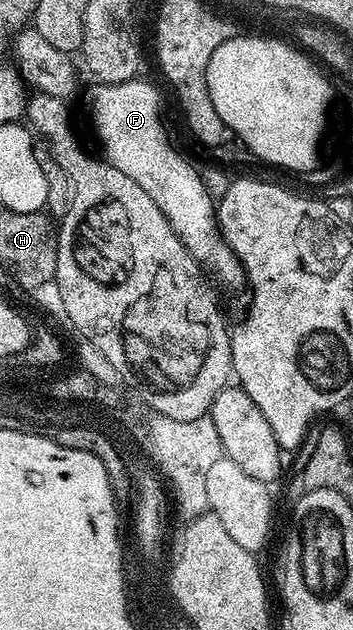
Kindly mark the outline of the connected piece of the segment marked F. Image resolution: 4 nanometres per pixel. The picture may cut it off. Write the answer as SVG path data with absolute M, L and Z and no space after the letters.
M142 77L123 83L98 83L90 91L90 119L102 142L101 154L106 162L120 169L124 177L132 177L132 181L160 205L160 213L168 217L176 237L180 237L184 249L192 253L194 260L224 286L243 286L246 271L218 229L215 196L206 188L206 180L200 171L170 144L166 136L166 127L162 124L162 99L157 89L145 83Z

